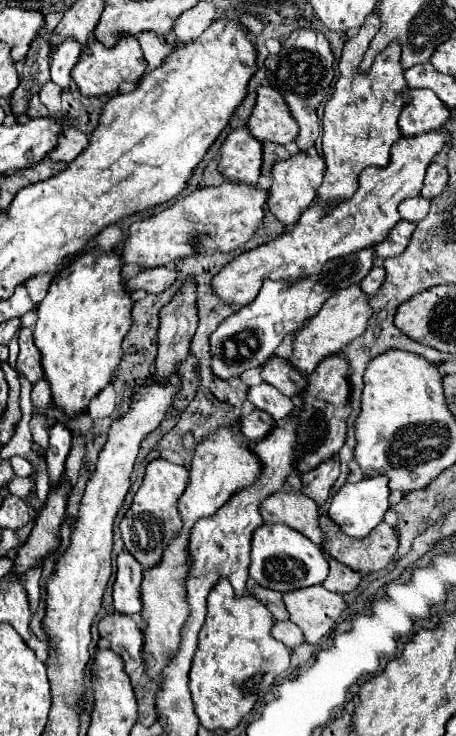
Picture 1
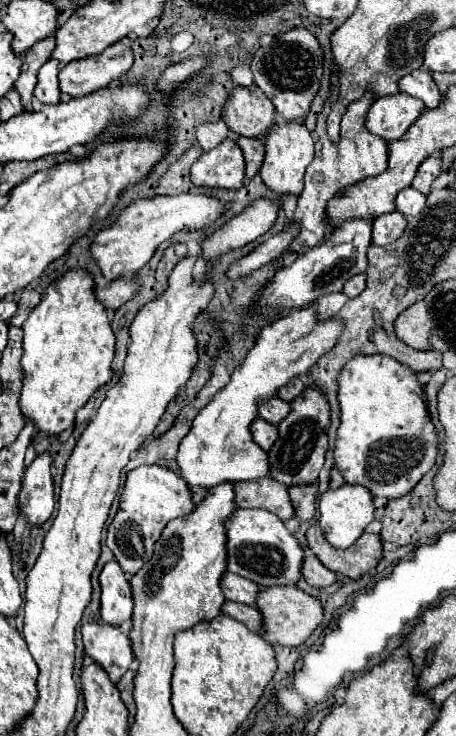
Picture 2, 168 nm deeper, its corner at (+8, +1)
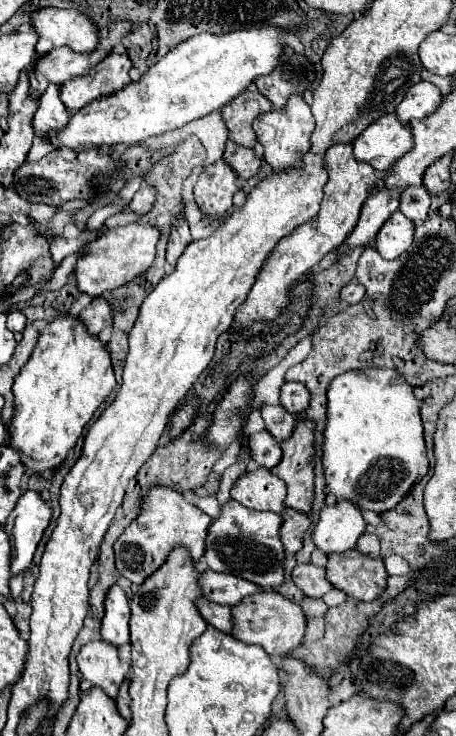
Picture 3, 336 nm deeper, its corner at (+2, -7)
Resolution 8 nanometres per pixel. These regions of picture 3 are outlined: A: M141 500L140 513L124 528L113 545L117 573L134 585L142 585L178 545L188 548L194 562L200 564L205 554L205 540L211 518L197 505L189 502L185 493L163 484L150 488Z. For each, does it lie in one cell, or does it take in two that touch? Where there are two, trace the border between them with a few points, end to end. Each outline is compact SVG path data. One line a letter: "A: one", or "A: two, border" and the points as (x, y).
A: one

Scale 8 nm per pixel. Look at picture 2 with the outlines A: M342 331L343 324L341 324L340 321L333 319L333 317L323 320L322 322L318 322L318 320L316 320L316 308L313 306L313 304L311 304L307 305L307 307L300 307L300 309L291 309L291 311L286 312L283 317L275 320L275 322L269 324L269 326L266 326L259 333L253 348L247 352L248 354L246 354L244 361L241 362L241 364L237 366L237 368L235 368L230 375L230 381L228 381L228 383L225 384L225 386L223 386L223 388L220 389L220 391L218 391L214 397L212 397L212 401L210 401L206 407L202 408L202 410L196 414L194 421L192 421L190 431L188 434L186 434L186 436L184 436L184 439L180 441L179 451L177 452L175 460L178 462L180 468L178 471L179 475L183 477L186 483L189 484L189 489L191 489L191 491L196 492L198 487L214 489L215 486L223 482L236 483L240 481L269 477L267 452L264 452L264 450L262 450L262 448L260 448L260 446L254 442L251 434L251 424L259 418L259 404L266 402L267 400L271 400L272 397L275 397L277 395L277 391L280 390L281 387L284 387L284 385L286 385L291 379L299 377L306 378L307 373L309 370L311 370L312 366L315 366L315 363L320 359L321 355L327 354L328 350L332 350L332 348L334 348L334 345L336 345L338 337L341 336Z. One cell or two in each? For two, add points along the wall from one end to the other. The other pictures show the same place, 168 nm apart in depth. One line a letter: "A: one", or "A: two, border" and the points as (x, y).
A: one

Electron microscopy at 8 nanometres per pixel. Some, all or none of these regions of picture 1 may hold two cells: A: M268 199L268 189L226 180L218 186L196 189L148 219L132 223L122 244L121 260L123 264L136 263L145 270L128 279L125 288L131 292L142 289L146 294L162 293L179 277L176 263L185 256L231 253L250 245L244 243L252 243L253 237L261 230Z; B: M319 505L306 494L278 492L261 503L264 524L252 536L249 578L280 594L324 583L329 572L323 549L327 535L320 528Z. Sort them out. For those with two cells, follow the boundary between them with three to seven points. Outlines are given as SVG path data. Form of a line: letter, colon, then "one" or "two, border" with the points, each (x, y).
A: two, border (175, 265), (159, 265), (145, 269)
B: two, border (264, 524), (280, 523), (287, 525), (322, 546)

